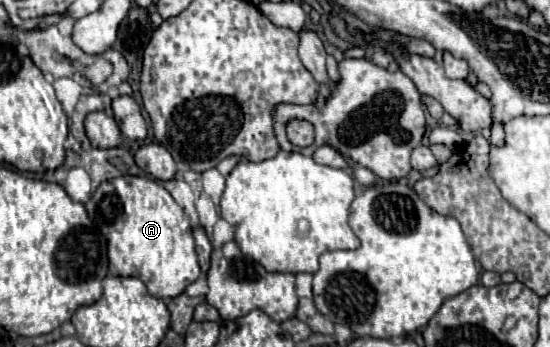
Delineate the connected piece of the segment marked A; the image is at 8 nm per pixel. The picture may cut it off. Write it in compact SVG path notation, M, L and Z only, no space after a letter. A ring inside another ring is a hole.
M142 176L102 182L86 210L108 240L112 276L138 276L156 298L180 296L200 276L190 218L160 182Z

